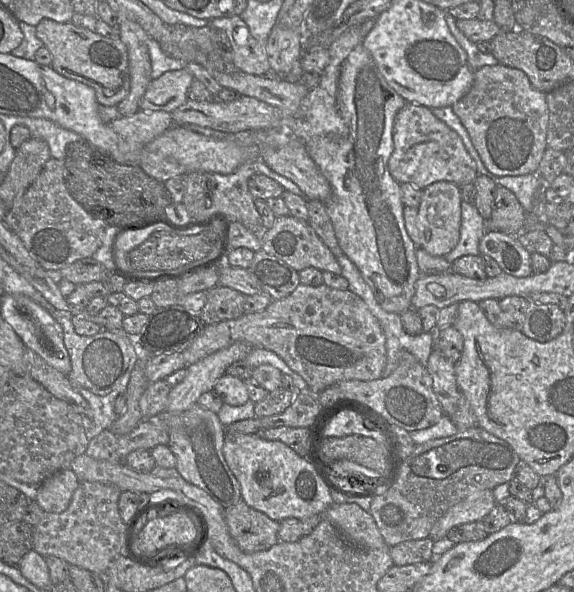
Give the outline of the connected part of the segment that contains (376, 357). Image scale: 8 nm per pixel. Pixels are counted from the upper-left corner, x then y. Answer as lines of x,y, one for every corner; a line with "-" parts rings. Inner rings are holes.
324,283
317,287
300,284
290,296
272,300
261,312
246,313
237,319
206,325
201,334
182,352
186,366
234,343
246,343
251,347
273,351
305,380
310,392
315,394
342,380
379,379
387,363
386,336
364,300
349,289
334,289

